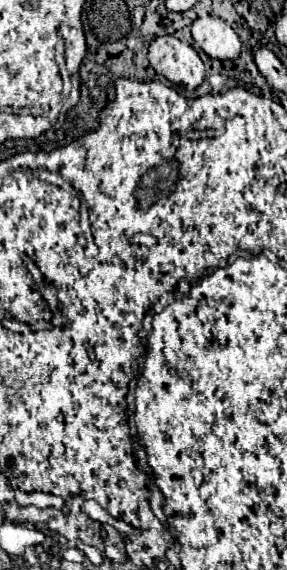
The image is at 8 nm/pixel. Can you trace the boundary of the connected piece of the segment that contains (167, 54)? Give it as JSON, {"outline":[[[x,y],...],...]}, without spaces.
{"outline":[[[174,35],[156,37],[148,49],[150,65],[168,81],[194,91],[204,81],[204,63],[198,53]]]}

